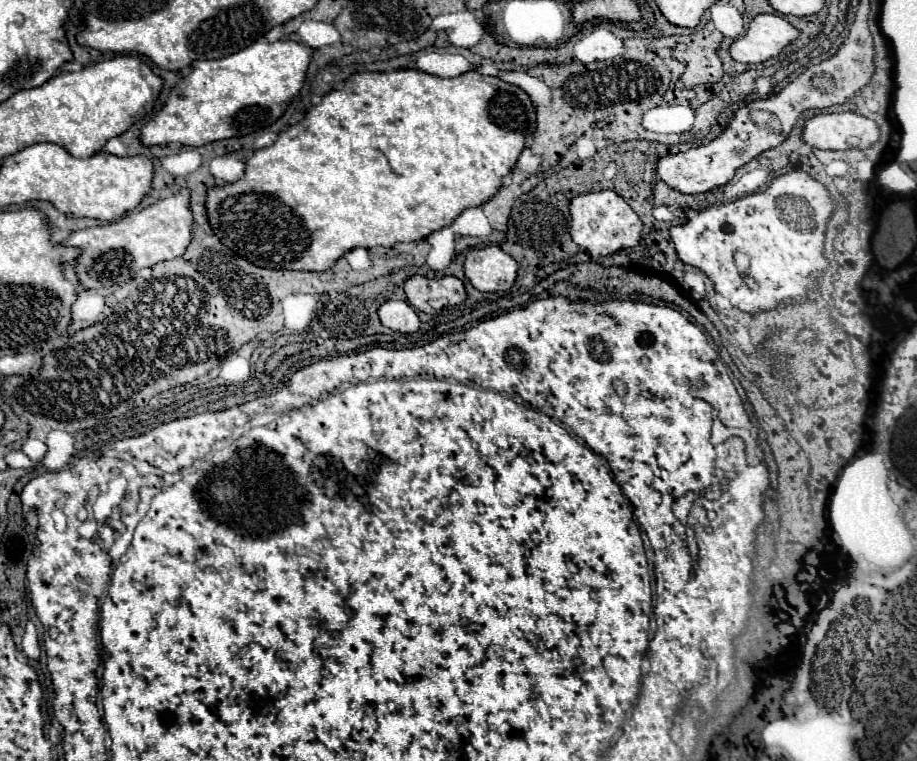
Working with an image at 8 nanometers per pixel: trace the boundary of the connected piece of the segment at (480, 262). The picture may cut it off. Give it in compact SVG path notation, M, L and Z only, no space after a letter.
M489 245L471 249L465 257L465 277L477 291L505 291L515 283L517 263L503 249Z

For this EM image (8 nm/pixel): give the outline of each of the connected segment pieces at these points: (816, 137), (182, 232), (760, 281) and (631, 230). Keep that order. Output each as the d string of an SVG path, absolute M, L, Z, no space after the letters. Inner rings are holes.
M819 113L805 121L801 139L813 149L867 149L879 139L879 127L857 113Z
M181 189L179 193L161 199L145 209L125 215L115 223L73 231L63 247L77 247L81 253L75 259L75 273L83 289L103 289L123 281L129 281L133 273L145 267L153 267L161 261L175 259L183 255L185 247L191 241L191 213L189 213L189 191Z
M791 171L781 177L775 177L769 187L761 193L745 195L731 203L711 205L703 211L685 209L687 221L683 225L671 225L669 235L675 243L677 255L683 263L693 265L707 273L715 283L715 291L727 297L735 307L743 311L765 311L773 309L783 299L801 299L813 287L815 277L827 267L823 259L823 239L825 239L825 225L829 215L833 213L835 205L827 193L827 189L817 181L807 181L803 171ZM737 257L749 257L749 271L737 267Z
M589 191L571 199L571 239L591 255L611 255L623 247L635 247L643 223L629 203L615 191Z

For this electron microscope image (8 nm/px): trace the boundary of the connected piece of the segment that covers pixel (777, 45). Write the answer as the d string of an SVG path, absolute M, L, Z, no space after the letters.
M757 15L749 31L729 45L729 55L739 63L763 63L775 57L797 37L797 29L781 15Z

